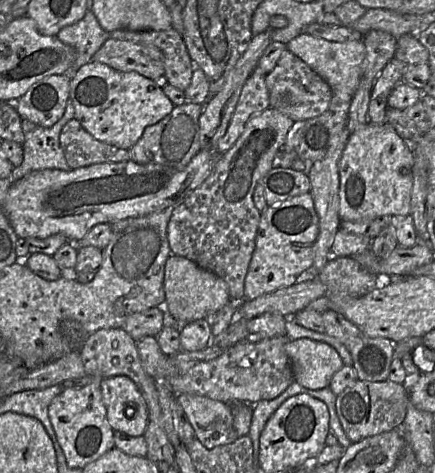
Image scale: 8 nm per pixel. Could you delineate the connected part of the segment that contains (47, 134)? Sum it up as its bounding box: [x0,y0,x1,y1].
[12,101,74,182]

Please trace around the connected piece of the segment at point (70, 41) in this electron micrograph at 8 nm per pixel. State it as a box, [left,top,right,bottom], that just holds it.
[57,9,109,78]

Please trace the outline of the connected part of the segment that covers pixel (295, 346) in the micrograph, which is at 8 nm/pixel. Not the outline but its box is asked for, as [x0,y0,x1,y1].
[285,338,344,390]

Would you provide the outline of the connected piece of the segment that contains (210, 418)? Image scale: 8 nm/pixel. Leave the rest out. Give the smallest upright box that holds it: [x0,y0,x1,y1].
[175,393,238,448]

